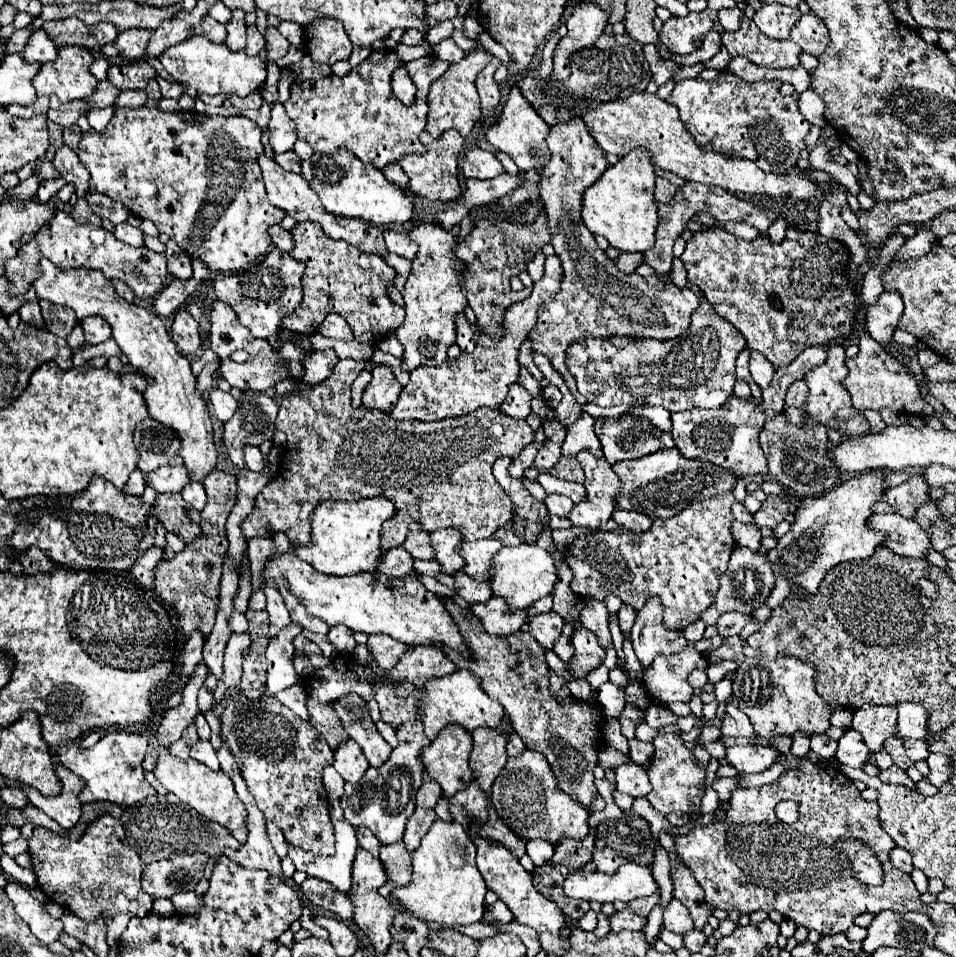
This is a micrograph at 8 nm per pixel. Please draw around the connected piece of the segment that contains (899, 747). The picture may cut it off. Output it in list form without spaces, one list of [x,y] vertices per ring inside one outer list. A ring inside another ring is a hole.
[[[896,736],[888,738],[888,742],[884,742],[884,750],[892,756],[894,764],[896,764],[896,766],[900,766],[902,770],[906,770],[906,768],[910,768],[910,766],[912,766],[912,760],[906,756],[904,742],[902,742],[900,738],[896,738]]]

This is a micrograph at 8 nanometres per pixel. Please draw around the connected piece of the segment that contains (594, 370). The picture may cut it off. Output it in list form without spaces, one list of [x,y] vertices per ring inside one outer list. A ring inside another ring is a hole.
[[[707,299],[700,300],[698,312],[692,316],[692,322],[698,322],[698,330],[688,330],[680,338],[668,342],[656,340],[632,340],[632,338],[586,338],[568,348],[568,368],[576,378],[578,392],[586,396],[588,402],[598,406],[620,406],[620,404],[648,404],[662,406],[668,412],[692,410],[692,408],[718,408],[728,400],[734,390],[736,370],[734,362],[738,352],[746,348],[744,336],[716,314],[714,306]]]

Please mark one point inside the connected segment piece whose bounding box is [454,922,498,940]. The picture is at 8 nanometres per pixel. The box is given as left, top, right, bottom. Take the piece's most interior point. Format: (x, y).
(479, 930)

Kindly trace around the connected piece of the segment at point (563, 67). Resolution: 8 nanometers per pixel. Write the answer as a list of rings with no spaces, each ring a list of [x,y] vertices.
[[[580,4],[566,20],[566,26],[568,26],[568,36],[560,38],[552,54],[554,68],[552,74],[548,76],[552,82],[564,82],[568,78],[572,54],[596,42],[596,38],[602,34],[606,26],[606,16],[604,10],[600,10],[594,4]]]

